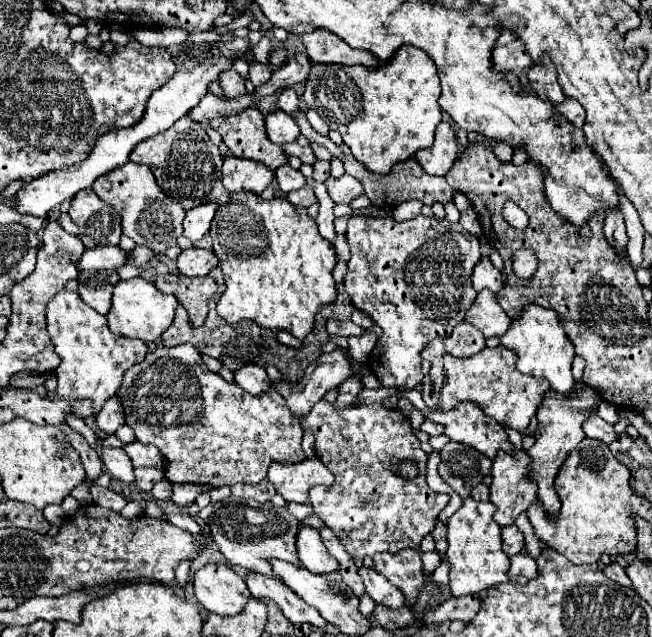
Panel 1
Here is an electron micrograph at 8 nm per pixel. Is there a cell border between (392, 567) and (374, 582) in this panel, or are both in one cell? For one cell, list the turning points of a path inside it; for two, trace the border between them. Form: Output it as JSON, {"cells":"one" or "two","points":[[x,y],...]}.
{"cells":"two","points":[[374,567],[403,592],[406,606]]}

